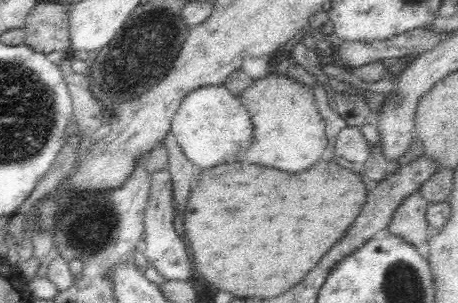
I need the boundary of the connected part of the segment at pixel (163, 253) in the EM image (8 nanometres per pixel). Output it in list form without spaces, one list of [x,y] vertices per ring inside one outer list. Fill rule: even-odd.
[[[169,169],[151,173],[151,187],[146,208],[145,231],[141,250],[148,265],[167,281],[187,281],[192,276],[192,262],[186,252],[184,242],[174,228],[174,208],[172,207],[172,175]]]

